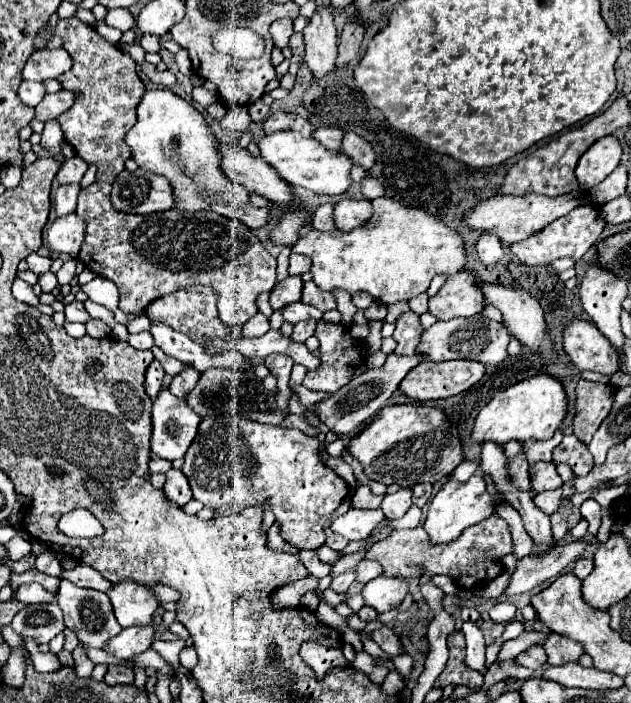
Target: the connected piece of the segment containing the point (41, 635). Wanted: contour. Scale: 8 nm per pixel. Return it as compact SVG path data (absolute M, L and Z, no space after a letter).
M54 602L30 604L14 616L12 628L22 636L34 638L38 644L48 644L56 634L64 630L60 606Z

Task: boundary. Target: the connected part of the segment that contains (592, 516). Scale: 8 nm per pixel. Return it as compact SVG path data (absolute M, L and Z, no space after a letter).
M588 499L582 503L580 513L589 523L589 535L595 537L601 525L601 506L595 500Z

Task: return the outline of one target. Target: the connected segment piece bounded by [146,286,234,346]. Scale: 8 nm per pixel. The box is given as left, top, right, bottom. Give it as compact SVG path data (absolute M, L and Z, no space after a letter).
M188 286L174 294L158 298L146 308L146 313L152 322L162 322L174 330L186 334L200 346L204 346L204 338L208 338L208 336L234 334L234 330L224 326L224 322L218 318L216 294L206 286Z

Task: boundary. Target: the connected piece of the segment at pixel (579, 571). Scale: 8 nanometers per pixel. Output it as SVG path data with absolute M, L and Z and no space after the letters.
M580 558L580 560L576 560L574 574L576 574L580 580L584 580L584 578L592 572L592 568L594 568L594 562L592 562L592 560L588 560L588 558Z

